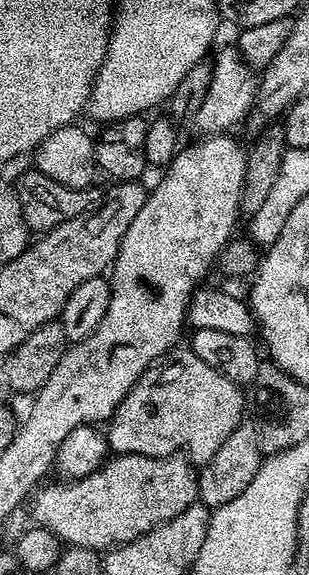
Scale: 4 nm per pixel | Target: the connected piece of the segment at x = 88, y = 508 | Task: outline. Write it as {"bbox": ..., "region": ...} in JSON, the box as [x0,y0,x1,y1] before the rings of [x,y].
{"bbox":[32,453,198,552],"region":[[[120,453],[108,459],[89,475],[79,480],[59,480],[57,484],[40,487],[32,497],[34,523],[51,530],[62,543],[83,546],[101,552],[120,544],[129,544],[142,534],[171,518],[178,517],[198,501],[196,467],[180,455],[154,457]]]}

